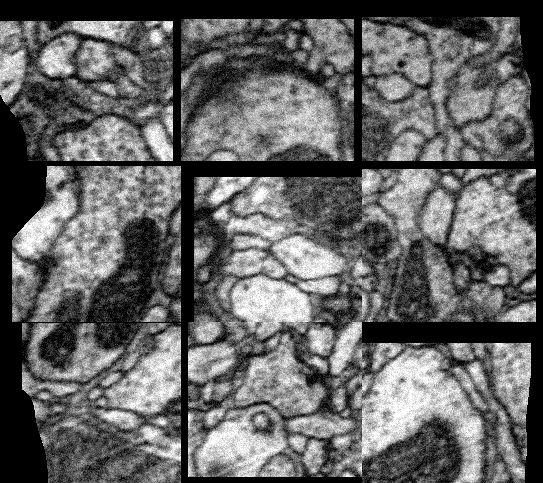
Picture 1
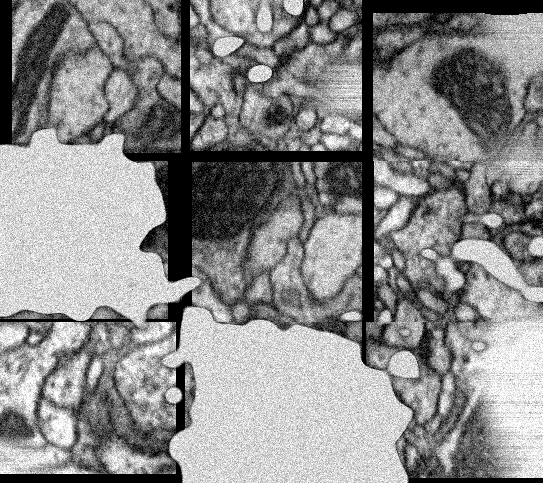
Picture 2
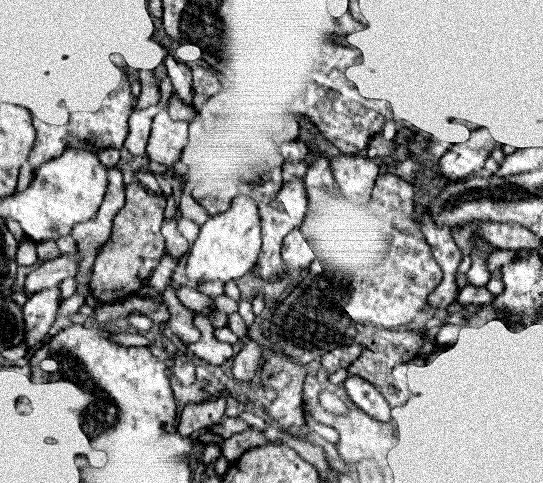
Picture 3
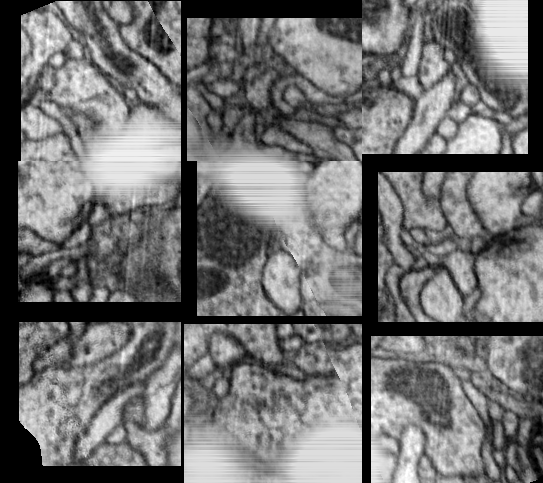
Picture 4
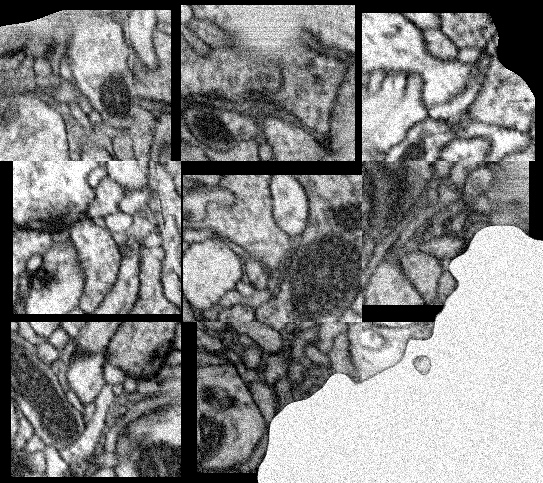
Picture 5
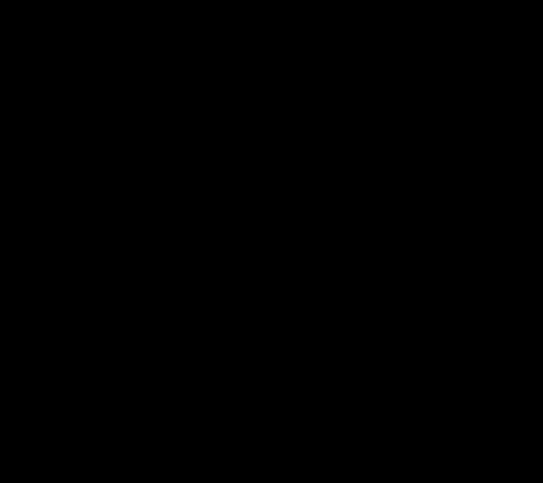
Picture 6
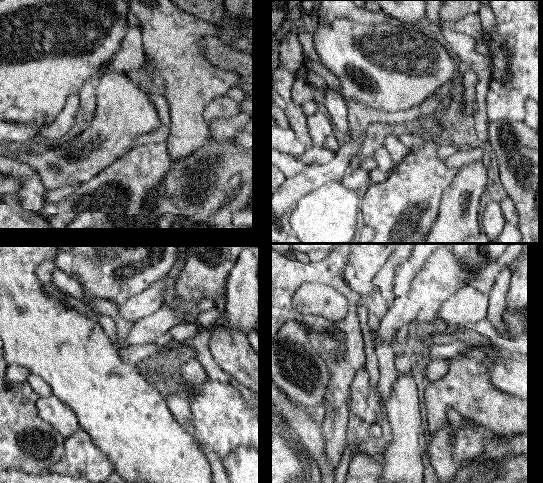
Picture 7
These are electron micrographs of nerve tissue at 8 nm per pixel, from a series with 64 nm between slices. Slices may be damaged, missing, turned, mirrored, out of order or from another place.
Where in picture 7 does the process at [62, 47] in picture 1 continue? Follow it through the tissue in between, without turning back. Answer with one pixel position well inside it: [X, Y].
[63, 418]

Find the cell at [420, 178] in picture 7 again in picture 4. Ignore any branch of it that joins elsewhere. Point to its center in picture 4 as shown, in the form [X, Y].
[382, 115]

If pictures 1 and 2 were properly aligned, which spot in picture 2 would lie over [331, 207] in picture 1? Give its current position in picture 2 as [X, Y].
[232, 193]

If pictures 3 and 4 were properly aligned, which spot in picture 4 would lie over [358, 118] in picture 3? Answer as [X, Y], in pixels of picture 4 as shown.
[252, 400]

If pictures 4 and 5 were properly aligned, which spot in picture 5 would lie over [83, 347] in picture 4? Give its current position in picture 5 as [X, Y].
[487, 150]

